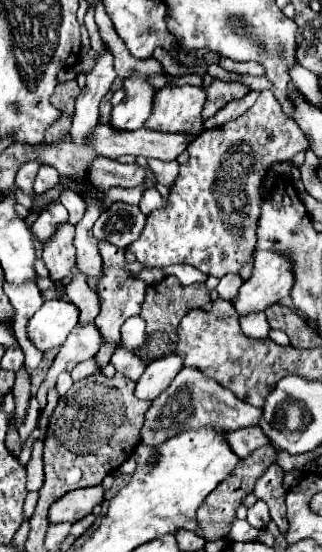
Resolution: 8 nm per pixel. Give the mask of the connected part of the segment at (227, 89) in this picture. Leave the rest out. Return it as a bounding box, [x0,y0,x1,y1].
[202,79,248,119]

